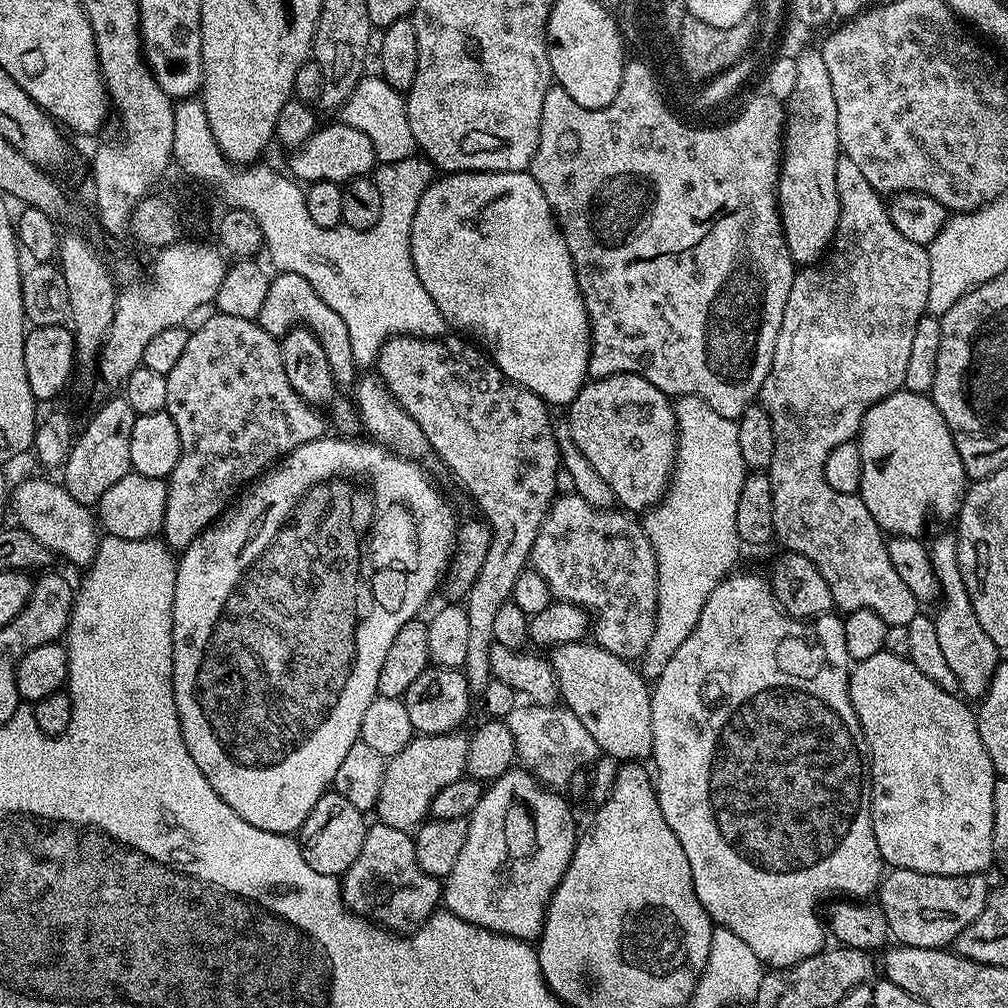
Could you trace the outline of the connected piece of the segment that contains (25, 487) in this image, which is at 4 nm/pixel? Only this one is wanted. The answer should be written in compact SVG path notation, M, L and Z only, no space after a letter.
M28 478L11 491L10 506L19 519L19 527L38 538L38 542L42 542L42 546L46 546L59 559L61 556L62 559L77 564L80 570L87 569L92 563L96 547L101 542L97 521L93 511L87 505L75 501L63 483L44 478Z

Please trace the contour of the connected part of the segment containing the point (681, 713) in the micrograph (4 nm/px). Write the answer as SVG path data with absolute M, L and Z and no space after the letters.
M744 572L741 576L736 575L729 574L725 576L718 587L712 591L710 598L706 598L706 606L702 606L702 618L698 618L698 626L694 626L690 638L686 638L686 642L682 642L682 646L678 646L678 651L674 654L674 658L670 658L670 662L666 662L666 670L662 670L660 677L651 685L652 705L650 706L650 722L652 723L652 754L650 760L651 763L656 763L656 772L654 768L654 783L658 806L662 806L662 818L666 818L666 823L669 824L670 830L674 830L678 842L682 842L682 850L686 850L686 858L690 862L690 874L694 882L694 890L698 894L698 902L702 902L702 906L707 910L713 925L728 928L734 934L738 934L738 938L742 938L742 942L746 942L746 946L750 946L750 950L754 950L754 954L758 954L761 964L775 970L778 968L789 968L806 958L810 958L814 954L824 951L826 947L826 941L824 941L824 936L826 940L826 928L822 923L821 917L820 920L816 917L816 903L827 892L845 892L848 895L845 897L848 898L871 897L868 895L871 892L873 895L880 887L882 861L880 859L880 851L878 850L878 842L874 842L874 826L872 825L872 760L868 756L868 743L862 734L862 726L858 722L858 714L854 714L854 706L848 697L850 661L848 659L848 651L846 650L843 619L839 615L829 614L827 616L818 616L814 620L797 620L796 617L785 614L774 603L772 585L765 577L763 580L762 577L755 576L752 572Z

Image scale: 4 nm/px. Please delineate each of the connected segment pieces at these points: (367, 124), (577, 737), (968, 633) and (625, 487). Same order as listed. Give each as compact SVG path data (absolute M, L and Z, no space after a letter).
M366 74L354 88L340 111L341 121L360 130L370 138L377 161L382 164L411 159L417 151L413 130L410 128L407 101L378 74Z
M520 702L514 710L510 710L506 723L510 734L514 734L516 758L524 771L532 773L541 784L553 790L567 789L570 778L574 778L576 772L587 769L587 764L601 755L598 742L594 742L586 726L582 726L582 722L578 722L578 718L574 718L572 711L566 707Z
M951 531L938 533L930 540L930 551L934 574L940 583L940 609L934 612L934 619L942 654L946 654L946 662L950 670L954 670L954 678L958 678L960 692L965 697L983 697L994 678L994 670L1001 662L1001 649L990 642L986 630L982 630L982 622L978 622L978 614L974 614L974 606L970 602L970 594L966 590L966 582L962 582L962 570L958 566L958 542L955 535Z
M619 372L613 376L589 379L578 398L567 405L566 412L568 433L572 436L574 446L578 446L582 454L586 454L586 462L590 462L590 466L594 466L599 476L610 485L610 490L614 490L616 504L621 509L632 514L643 514L664 499L668 481L672 479L672 470L676 466L678 443L676 409L665 392L646 382L646 378Z

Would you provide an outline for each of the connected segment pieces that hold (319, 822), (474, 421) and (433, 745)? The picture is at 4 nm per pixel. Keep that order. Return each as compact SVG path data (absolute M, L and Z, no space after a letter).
M335 790L325 792L322 798L318 798L314 810L310 810L306 822L299 830L302 858L306 858L306 863L312 869L318 870L318 874L343 877L346 869L352 865L354 858L358 858L362 850L362 842L369 830L369 825L364 824L364 820L366 820L365 813L350 806L350 802L342 798L342 794L338 794Z
M445 334L439 338L392 336L380 347L374 361L374 372L382 377L392 397L407 410L410 418L422 426L433 453L438 460L440 456L441 462L460 479L461 486L484 511L483 519L491 525L492 541L490 550L486 550L486 562L482 562L482 570L478 570L478 578L466 597L470 642L462 669L468 678L469 689L476 694L483 693L492 679L488 654L494 647L498 610L511 601L514 582L529 563L534 538L538 538L544 516L558 495L556 471L559 473L562 465L556 424L548 413L551 412L549 405L538 398L538 394L506 378L487 352L456 334Z
M457 730L437 736L413 735L410 743L385 763L382 790L378 790L374 809L379 823L411 833L429 819L438 790L465 775L469 737L462 733Z

